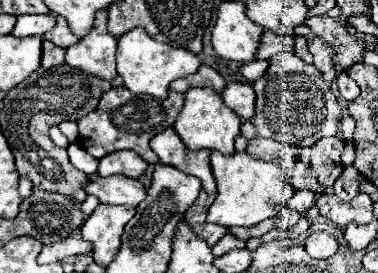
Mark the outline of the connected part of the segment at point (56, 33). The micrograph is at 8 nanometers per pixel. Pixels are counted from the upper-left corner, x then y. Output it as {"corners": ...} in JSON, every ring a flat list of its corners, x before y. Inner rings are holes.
{"corners":[[58,16,58,20,56,20,56,26,54,26,54,28,52,28,44,38,50,40,52,44,56,44,58,48,64,48,64,50,70,48,70,46,74,46,74,44,78,42,78,38,72,36,72,32,70,32,66,20,60,18,60,16]]}

